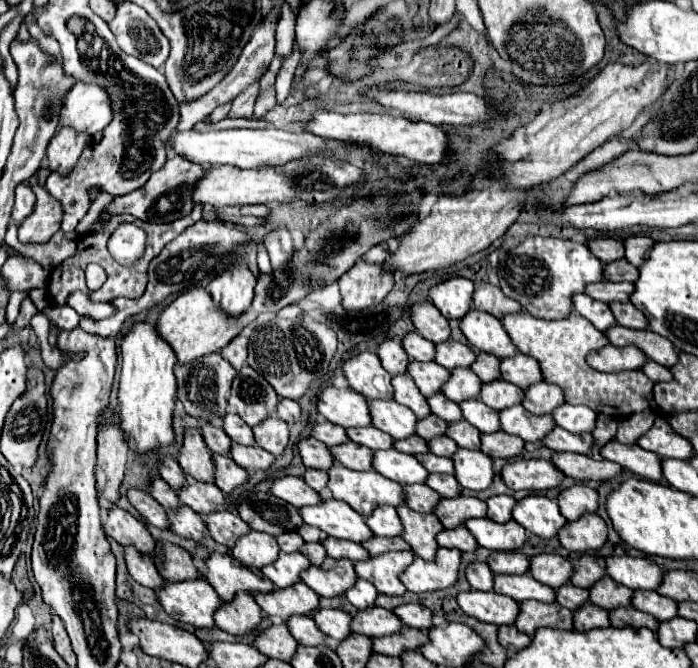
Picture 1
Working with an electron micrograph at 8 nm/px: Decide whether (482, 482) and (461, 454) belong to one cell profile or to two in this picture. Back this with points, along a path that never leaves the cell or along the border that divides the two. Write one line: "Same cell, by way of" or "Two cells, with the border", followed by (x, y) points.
Same cell, by way of (468, 461)

